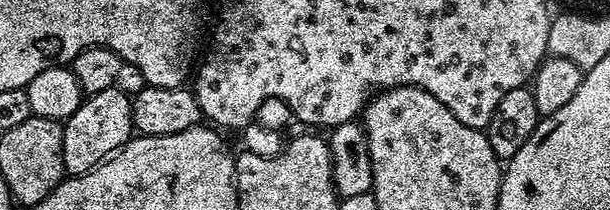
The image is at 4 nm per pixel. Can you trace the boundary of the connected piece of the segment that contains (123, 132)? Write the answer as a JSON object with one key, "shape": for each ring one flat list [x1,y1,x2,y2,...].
{"shape":[[116,87,90,94,63,125,64,170,71,175,87,173,123,148,132,136,131,97]]}

